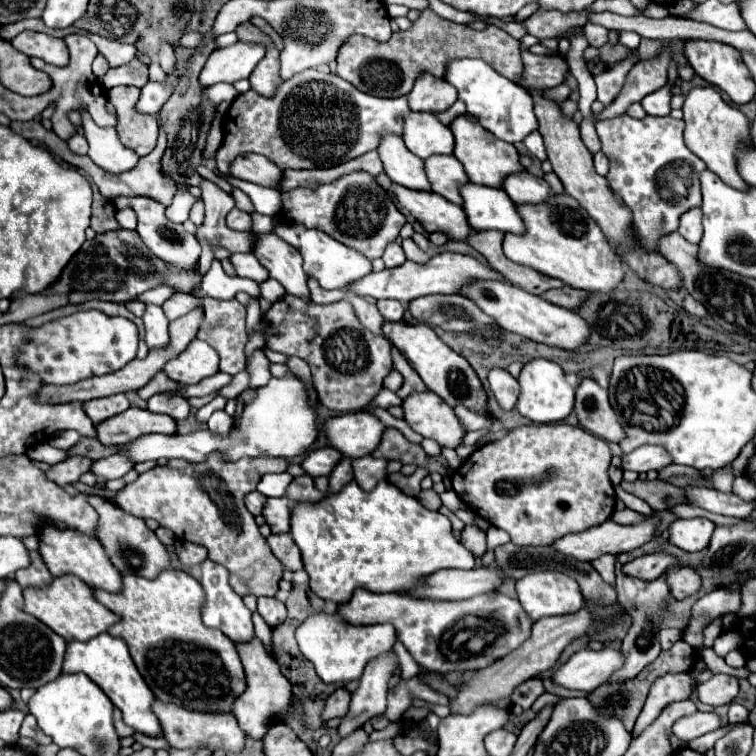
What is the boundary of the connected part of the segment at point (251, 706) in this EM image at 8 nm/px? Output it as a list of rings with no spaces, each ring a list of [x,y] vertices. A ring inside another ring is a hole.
[[[255,637],[251,639],[251,643],[235,643],[237,653],[241,657],[243,663],[243,671],[245,671],[245,679],[247,679],[247,689],[243,691],[243,695],[239,695],[233,703],[231,713],[235,715],[239,727],[253,739],[263,739],[267,727],[277,719],[283,717],[287,713],[287,709],[291,707],[291,683],[289,679],[281,673],[277,661],[267,653],[265,645]]]

